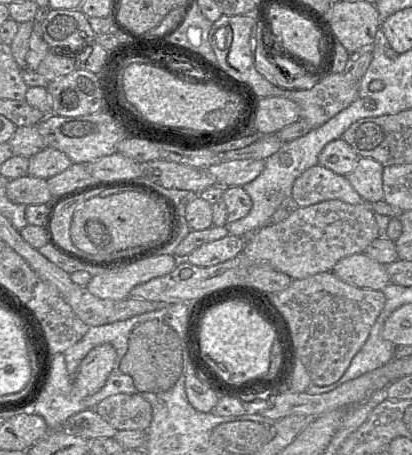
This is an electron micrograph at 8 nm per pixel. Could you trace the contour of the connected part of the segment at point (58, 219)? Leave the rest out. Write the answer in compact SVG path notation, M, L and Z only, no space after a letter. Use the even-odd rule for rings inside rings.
M92 193L70 198L58 205L52 215L50 230L52 237L63 247L81 253L72 242L70 236L70 225L74 211L86 200L92 198Z

